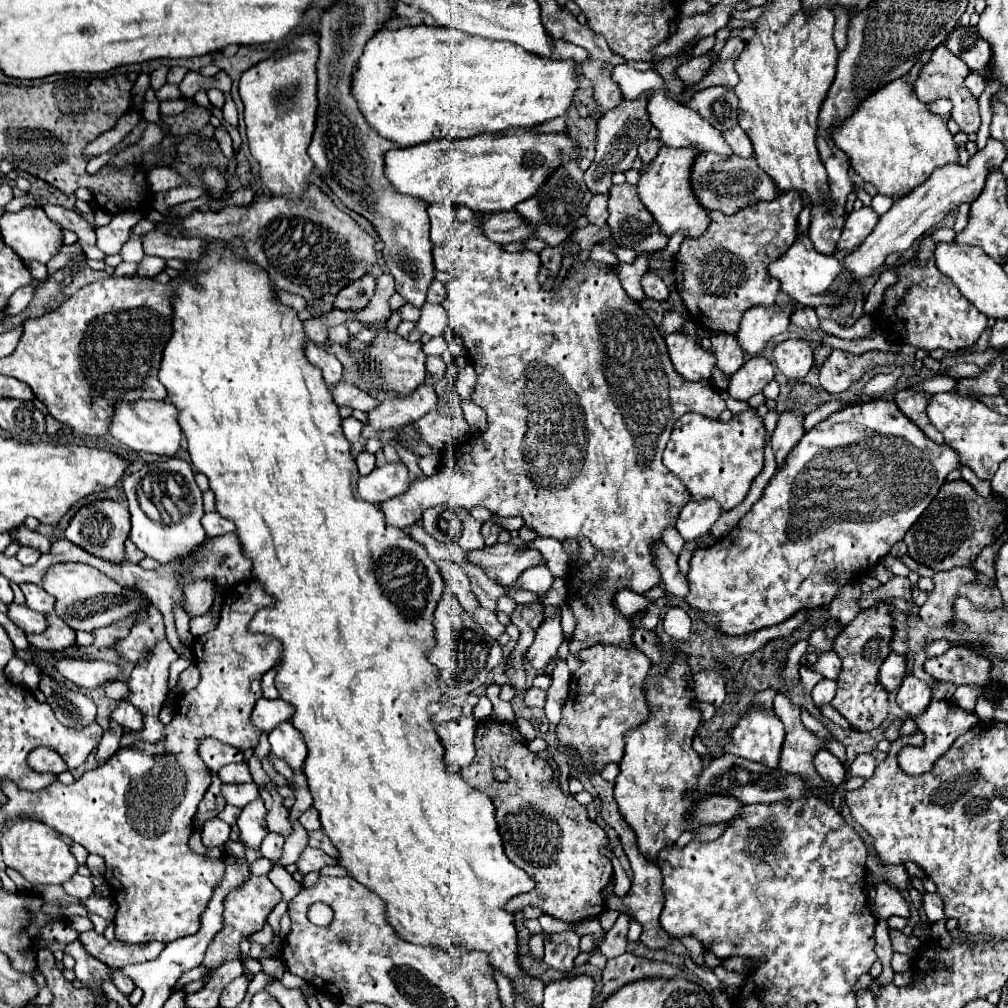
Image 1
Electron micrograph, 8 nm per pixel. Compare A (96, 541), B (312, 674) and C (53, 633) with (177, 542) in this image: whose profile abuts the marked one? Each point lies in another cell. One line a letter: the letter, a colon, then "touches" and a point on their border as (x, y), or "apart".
A: touches (130, 518)
B: touches (191, 466)
C: apart

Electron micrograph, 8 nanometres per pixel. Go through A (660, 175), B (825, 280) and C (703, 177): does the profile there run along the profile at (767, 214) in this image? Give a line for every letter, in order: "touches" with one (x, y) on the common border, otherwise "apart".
A: touches (704, 231)
B: touches (774, 259)
C: touches (744, 207)

